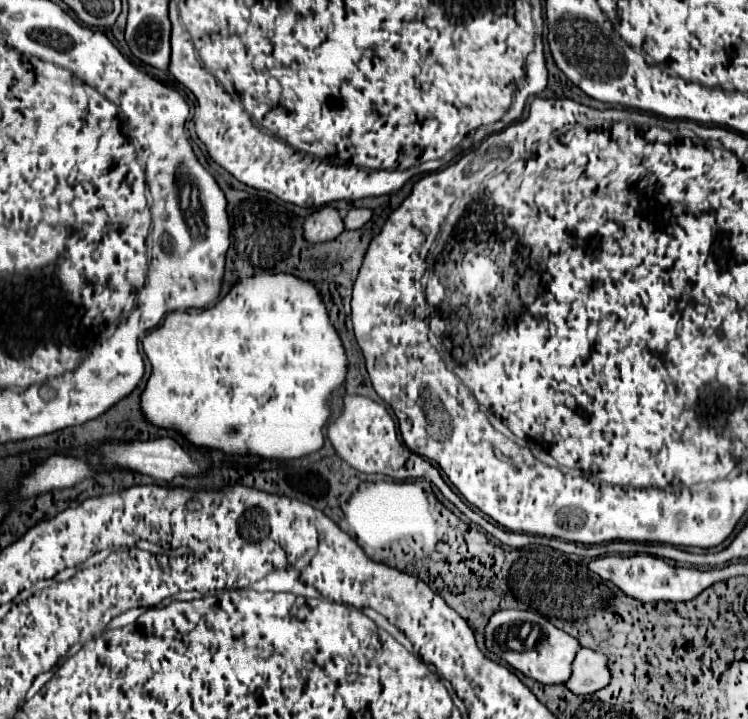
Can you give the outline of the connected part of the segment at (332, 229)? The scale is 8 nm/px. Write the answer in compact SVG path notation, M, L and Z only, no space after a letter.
M334 208L316 210L304 220L304 240L308 240L310 244L334 240L342 232L344 232L344 224L338 210Z

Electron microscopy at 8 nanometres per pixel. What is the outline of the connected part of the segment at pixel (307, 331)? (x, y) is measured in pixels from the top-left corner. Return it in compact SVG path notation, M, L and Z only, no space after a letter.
M260 274L260 276L250 276L244 280L238 280L236 286L230 290L230 294L220 302L218 302L218 310L212 308L212 310L192 310L192 312L170 312L158 328L154 328L150 334L144 336L144 352L152 364L152 376L146 384L146 390L142 394L142 404L140 404L144 416L156 426L174 428L174 430L182 432L182 436L188 438L196 446L218 448L226 454L258 454L262 458L300 458L300 456L320 450L324 444L322 428L330 414L328 400L330 400L332 392L346 378L348 358L346 358L346 352L344 352L338 332L334 330L334 326L328 320L324 302L322 302L320 294L316 292L314 284L300 280L292 274Z

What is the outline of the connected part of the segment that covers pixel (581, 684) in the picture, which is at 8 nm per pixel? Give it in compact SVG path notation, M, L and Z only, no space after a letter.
M580 648L574 664L572 664L572 676L564 686L572 690L574 694L594 694L596 690L608 686L610 672L608 672L608 658L604 654L598 654L588 648Z

